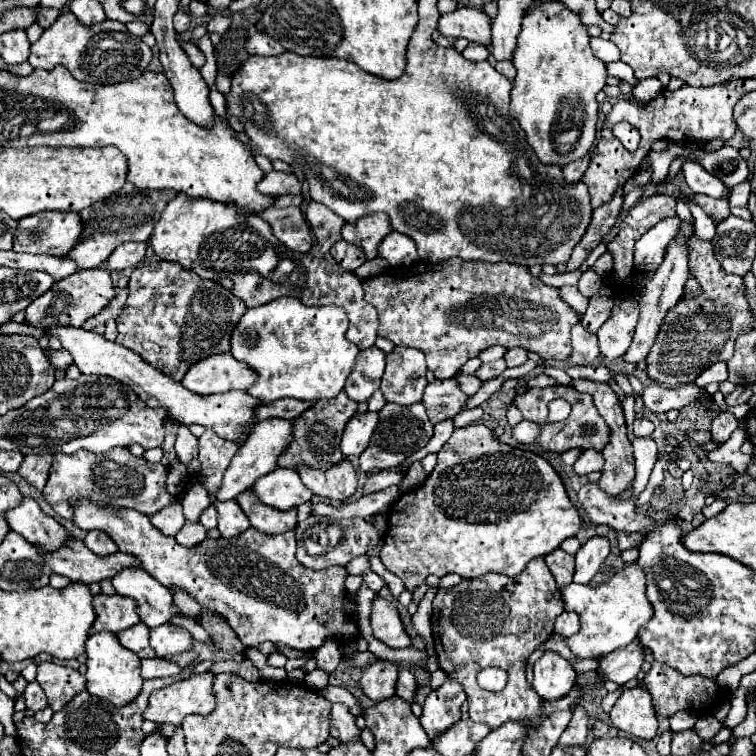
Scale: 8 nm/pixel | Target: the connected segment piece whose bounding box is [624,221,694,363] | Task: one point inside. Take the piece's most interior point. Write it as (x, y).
(661, 290)

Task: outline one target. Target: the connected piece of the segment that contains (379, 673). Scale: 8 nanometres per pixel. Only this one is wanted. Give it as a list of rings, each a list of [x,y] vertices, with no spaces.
[[[376,661],[364,669],[364,675],[360,679],[362,691],[374,699],[382,701],[392,695],[396,695],[396,679],[398,679],[398,665],[390,661]]]

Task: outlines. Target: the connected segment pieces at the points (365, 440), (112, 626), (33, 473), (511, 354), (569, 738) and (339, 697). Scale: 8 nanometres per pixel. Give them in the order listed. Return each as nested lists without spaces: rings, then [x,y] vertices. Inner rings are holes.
[[[374,411],[356,413],[346,423],[346,429],[344,429],[344,435],[342,435],[342,443],[340,443],[342,453],[346,457],[360,455],[368,447],[376,425],[378,425],[378,413],[374,413]]]
[[[100,593],[94,597],[92,605],[96,611],[96,621],[90,629],[90,635],[100,633],[100,631],[118,633],[140,623],[140,617],[136,613],[136,603],[130,597],[120,597],[118,593],[116,595]]]
[[[46,453],[46,455],[26,455],[18,473],[32,485],[36,487],[38,491],[44,489],[46,485],[46,479],[48,479],[48,469],[50,469],[50,463],[52,463],[52,455]]]
[[[514,347],[514,349],[508,349],[506,351],[506,355],[504,355],[504,361],[506,361],[506,365],[508,367],[516,367],[516,365],[522,365],[522,363],[526,363],[526,349],[522,349],[522,347]]]
[[[582,705],[572,711],[572,721],[560,737],[560,745],[582,745],[588,737],[588,715]]]
[[[326,685],[320,693],[322,693],[326,699],[330,699],[332,703],[342,701],[342,703],[344,703],[344,705],[348,705],[356,715],[360,715],[360,709],[356,707],[356,699],[354,699],[354,695],[352,695],[348,689],[338,687],[338,685]]]

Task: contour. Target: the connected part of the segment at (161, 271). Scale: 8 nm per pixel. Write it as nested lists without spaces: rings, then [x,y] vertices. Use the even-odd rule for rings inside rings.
[[[144,261],[138,265],[128,283],[128,299],[118,315],[118,337],[116,343],[138,353],[146,363],[162,371],[164,375],[170,375],[172,379],[180,381],[178,377],[184,375],[196,361],[206,359],[216,353],[230,353],[230,337],[232,329],[240,321],[240,315],[244,315],[244,301],[238,299],[230,289],[224,289],[216,281],[200,279],[194,271],[186,271],[186,267],[180,267],[180,263],[172,261]]]

